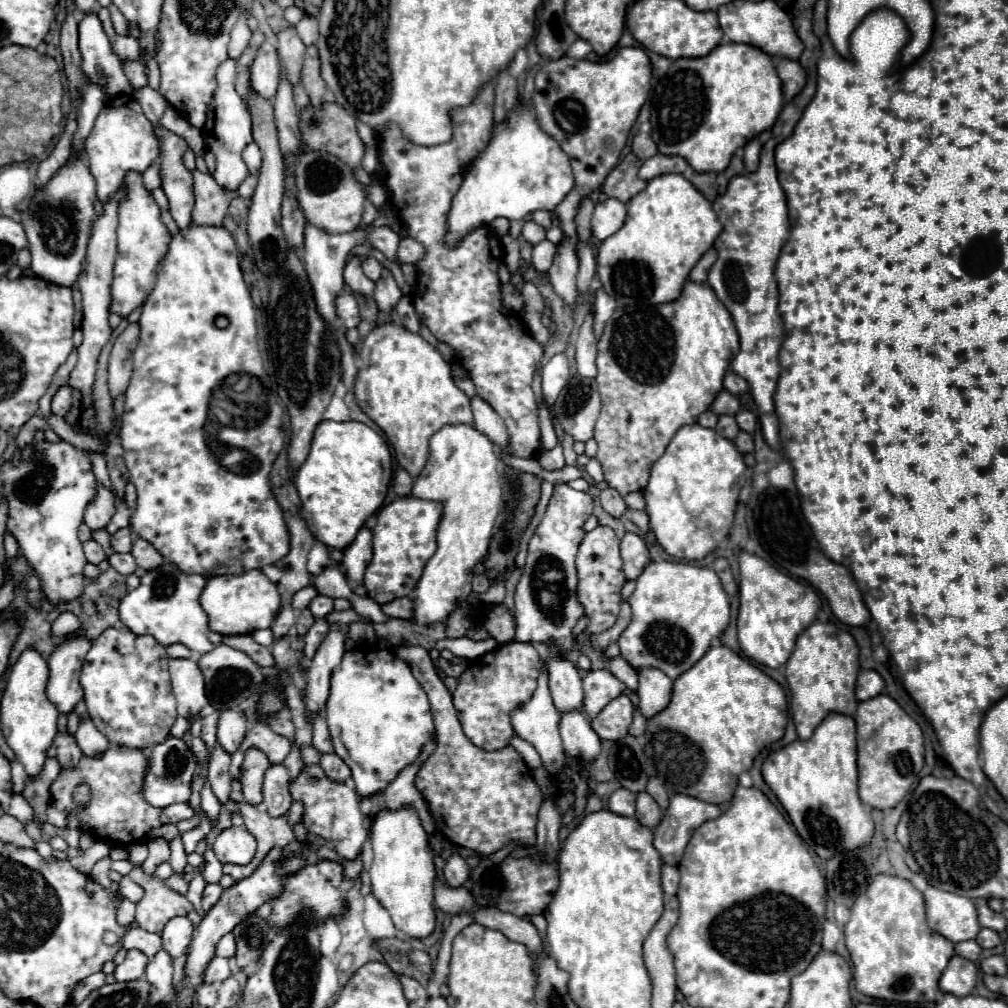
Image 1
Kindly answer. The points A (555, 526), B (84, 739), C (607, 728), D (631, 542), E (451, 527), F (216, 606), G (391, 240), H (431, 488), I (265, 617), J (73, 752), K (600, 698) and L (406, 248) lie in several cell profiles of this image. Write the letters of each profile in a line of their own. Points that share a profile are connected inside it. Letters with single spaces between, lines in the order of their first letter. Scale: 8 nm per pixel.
A
B
C
D
E H
F I
G
J
K
L

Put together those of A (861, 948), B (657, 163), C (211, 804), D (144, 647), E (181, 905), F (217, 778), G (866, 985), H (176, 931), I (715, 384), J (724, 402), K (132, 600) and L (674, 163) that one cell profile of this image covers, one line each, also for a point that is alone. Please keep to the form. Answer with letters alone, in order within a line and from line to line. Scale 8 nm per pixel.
A G
B L
C
D
E
F
H
I
J
K

